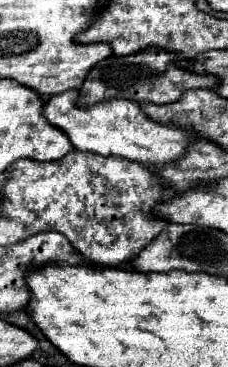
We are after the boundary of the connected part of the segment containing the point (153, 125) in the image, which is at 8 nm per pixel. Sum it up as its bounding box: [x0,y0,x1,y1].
[43,90,195,166]

